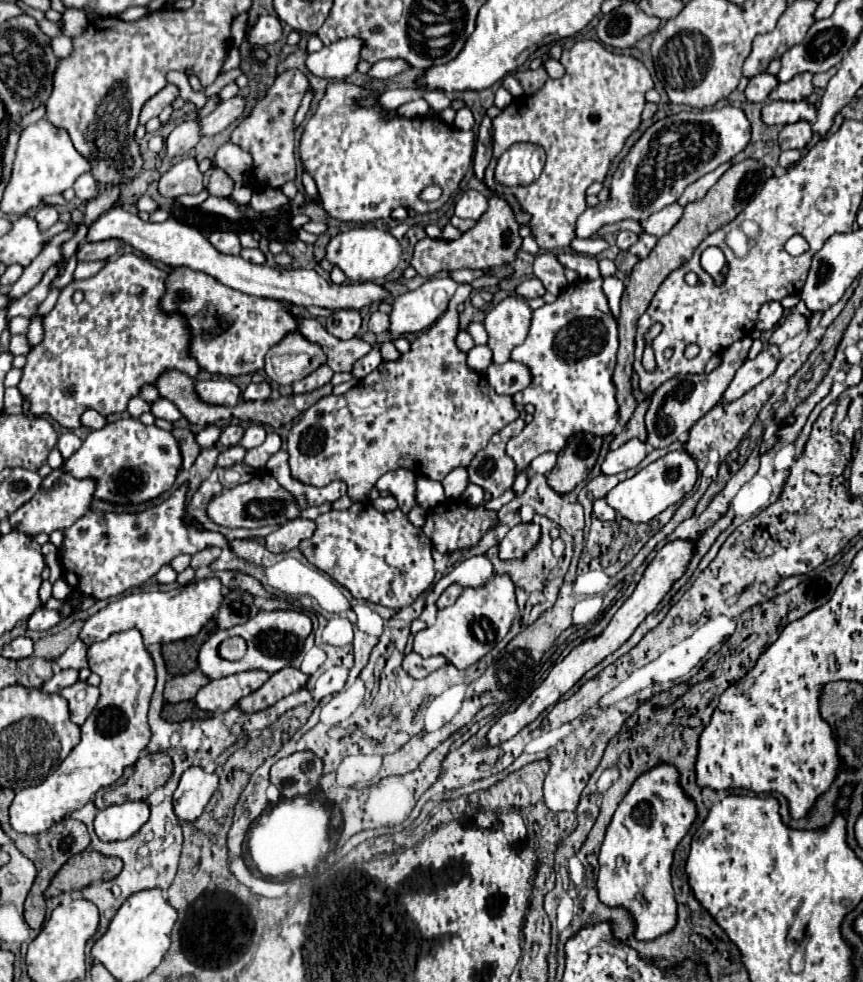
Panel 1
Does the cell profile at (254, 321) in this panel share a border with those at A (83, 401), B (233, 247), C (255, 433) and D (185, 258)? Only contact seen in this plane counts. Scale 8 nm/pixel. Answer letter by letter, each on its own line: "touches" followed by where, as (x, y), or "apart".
A: touches (184, 319)
B: apart
C: apart
D: touches (228, 286)

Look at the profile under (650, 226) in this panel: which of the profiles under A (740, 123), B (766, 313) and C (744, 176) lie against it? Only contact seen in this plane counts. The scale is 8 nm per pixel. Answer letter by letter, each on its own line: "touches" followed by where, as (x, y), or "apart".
A: touches (658, 211)
B: apart
C: touches (673, 225)

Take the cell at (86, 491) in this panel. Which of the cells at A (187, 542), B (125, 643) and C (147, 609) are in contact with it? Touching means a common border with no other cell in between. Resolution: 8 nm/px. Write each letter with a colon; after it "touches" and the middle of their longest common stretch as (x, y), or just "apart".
A: touches (76, 521)
B: apart
C: apart

